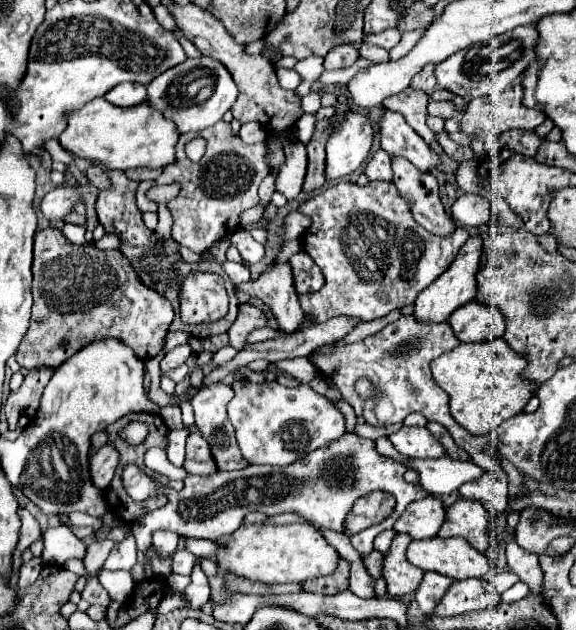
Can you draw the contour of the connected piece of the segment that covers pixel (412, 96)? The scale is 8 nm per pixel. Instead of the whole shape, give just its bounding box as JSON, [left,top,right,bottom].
[382,87,436,143]

